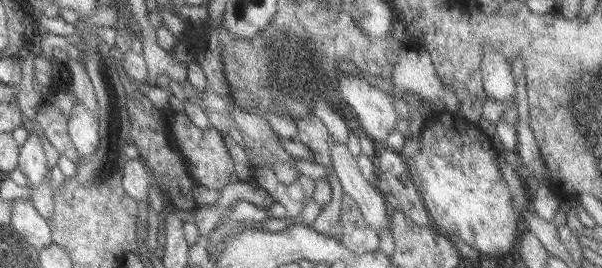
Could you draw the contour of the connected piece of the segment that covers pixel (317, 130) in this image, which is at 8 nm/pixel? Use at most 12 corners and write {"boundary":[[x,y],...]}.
{"boundary":[[312,114],[295,122],[296,141],[314,157],[331,167],[326,128]]}

